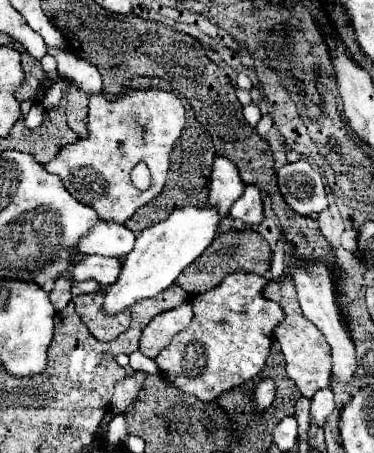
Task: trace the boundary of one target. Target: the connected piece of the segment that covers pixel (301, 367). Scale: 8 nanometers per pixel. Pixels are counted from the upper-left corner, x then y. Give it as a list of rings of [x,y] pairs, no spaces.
[[[285,273],[277,281],[269,279],[267,287],[263,289],[263,295],[267,299],[279,303],[283,313],[285,313],[285,319],[281,321],[281,325],[277,325],[273,329],[273,337],[281,343],[281,351],[283,351],[285,363],[287,363],[287,375],[295,381],[301,395],[311,399],[319,389],[331,387],[331,361],[329,361],[331,349],[329,349],[329,343],[325,341],[323,333],[319,333],[319,329],[301,313],[301,307],[297,301],[297,291],[293,285],[293,275]]]

